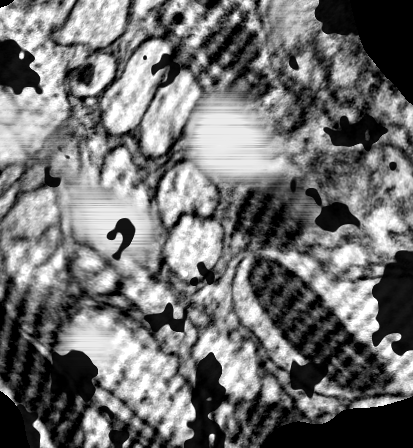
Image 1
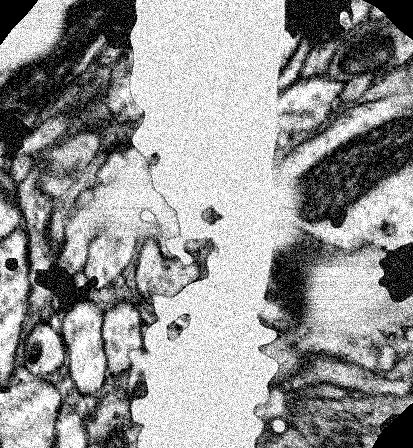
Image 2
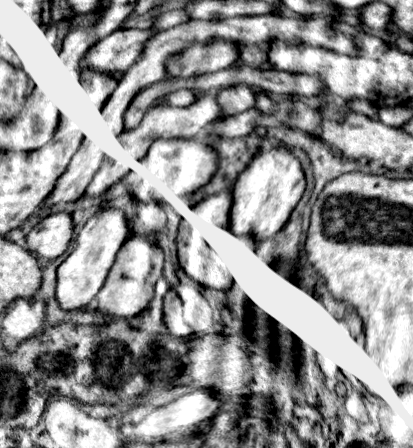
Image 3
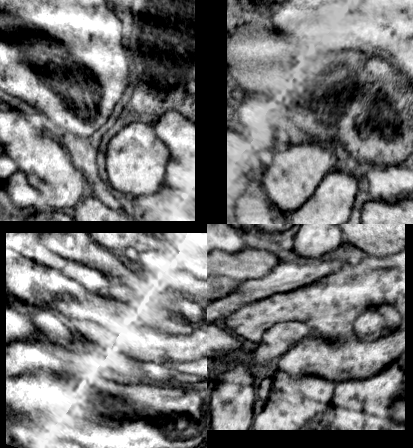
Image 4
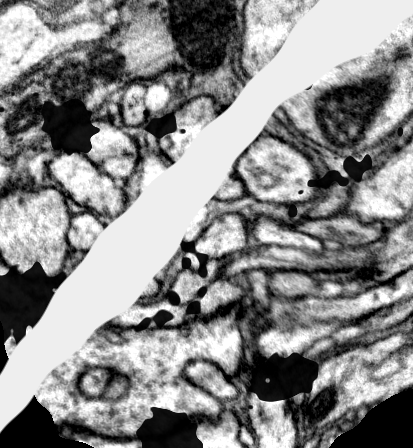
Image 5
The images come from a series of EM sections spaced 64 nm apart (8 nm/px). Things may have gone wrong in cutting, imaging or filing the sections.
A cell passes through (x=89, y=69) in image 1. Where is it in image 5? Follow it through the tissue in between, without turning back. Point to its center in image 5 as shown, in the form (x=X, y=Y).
(x=85, y=232)

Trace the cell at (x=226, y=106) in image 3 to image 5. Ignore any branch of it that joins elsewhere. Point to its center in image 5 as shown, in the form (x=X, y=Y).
(x=271, y=232)

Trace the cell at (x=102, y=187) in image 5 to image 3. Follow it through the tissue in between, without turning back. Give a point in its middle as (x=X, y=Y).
(x=83, y=273)

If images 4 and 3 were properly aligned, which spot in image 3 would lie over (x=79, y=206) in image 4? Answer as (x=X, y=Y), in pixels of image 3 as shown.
(x=304, y=115)

